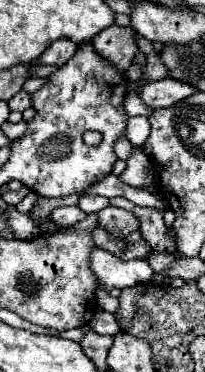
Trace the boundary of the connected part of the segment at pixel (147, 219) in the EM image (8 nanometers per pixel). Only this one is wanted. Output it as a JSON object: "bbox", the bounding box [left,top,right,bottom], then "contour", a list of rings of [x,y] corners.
{"bbox":[111,197,175,253],"contour":[[[113,197],[111,205],[127,209],[127,211],[131,211],[139,219],[139,223],[141,223],[139,231],[143,233],[143,239],[149,241],[153,251],[165,251],[165,253],[173,253],[175,251],[175,243],[169,237],[165,239],[167,225],[163,223],[163,213],[159,209],[139,207],[139,205],[127,201],[125,197]]]}

